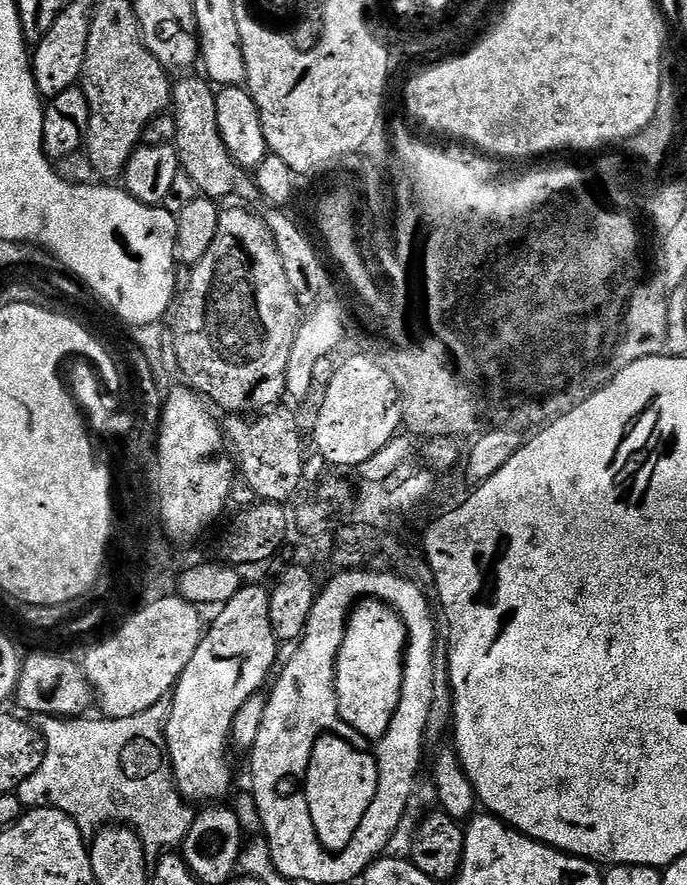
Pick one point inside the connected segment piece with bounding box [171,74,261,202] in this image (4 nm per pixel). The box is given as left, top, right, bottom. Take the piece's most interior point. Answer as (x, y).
(204, 157)

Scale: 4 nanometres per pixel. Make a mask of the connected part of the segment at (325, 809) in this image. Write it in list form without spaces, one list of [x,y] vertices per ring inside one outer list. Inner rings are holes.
[[[325,734],[317,740],[308,763],[308,777],[304,780],[306,802],[310,806],[310,818],[320,844],[328,852],[341,852],[350,846],[354,834],[370,810],[370,802],[376,800],[380,785],[380,766],[375,755],[363,752],[347,744],[340,736]]]

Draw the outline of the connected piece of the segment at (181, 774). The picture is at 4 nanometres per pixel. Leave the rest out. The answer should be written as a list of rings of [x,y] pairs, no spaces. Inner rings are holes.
[[[245,583],[230,598],[230,602],[219,609],[216,621],[210,624],[200,639],[194,658],[182,670],[174,691],[171,693],[172,709],[164,727],[168,740],[167,754],[172,761],[172,773],[181,796],[189,802],[220,802],[232,788],[232,764],[228,761],[228,748],[232,744],[232,727],[241,715],[244,703],[263,686],[269,683],[276,664],[278,641],[270,622],[270,592],[260,584]]]

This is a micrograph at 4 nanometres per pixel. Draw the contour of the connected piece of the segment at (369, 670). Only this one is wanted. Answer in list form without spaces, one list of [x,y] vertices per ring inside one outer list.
[[[365,598],[352,609],[348,617],[346,634],[342,638],[342,650],[338,650],[336,663],[336,705],[340,711],[339,719],[345,720],[356,732],[369,736],[372,742],[379,741],[392,725],[394,712],[398,710],[398,702],[402,698],[402,682],[404,681],[404,649],[408,646],[408,631],[404,628],[404,620],[396,613],[396,609],[382,600]]]

